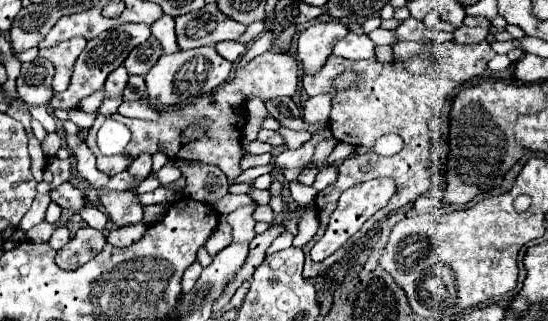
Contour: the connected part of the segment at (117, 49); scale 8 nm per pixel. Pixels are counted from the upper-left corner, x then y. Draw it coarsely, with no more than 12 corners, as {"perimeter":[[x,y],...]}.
{"perimeter":[[122,24],[92,38],[68,90],[50,110],[76,108],[150,38],[146,24]]}

